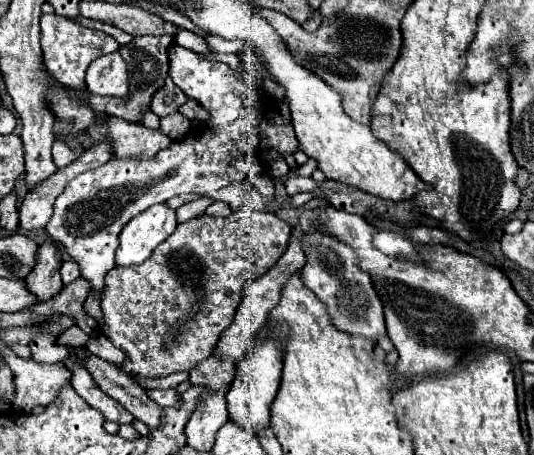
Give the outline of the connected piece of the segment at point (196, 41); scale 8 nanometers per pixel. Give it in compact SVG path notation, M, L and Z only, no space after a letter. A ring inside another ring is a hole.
M180 29L178 35L174 37L174 41L176 41L178 45L182 45L182 47L194 51L194 53L200 53L200 55L210 55L210 53L212 53L212 49L208 47L208 43L206 43L202 37L198 37L198 35L194 35L194 33L186 31L186 29Z

